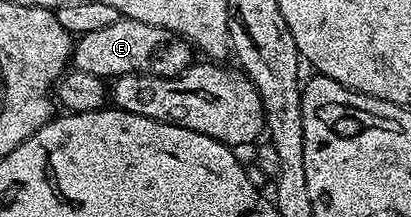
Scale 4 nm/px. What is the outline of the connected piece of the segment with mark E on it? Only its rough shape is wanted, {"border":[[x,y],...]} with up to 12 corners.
{"border":[[121,18],[79,37],[77,72],[174,77],[193,63],[183,36]]}

